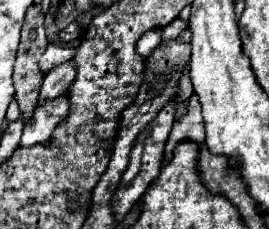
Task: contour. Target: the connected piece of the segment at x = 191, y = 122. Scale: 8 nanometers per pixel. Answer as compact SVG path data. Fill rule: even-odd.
M196 94L190 98L188 104L188 114L180 118L180 122L174 122L174 128L170 132L170 138L166 142L166 152L164 152L164 160L168 162L172 158L172 152L176 148L176 144L180 142L196 142L202 144L204 142L204 120L202 120L202 112L200 112L200 102L196 98Z

